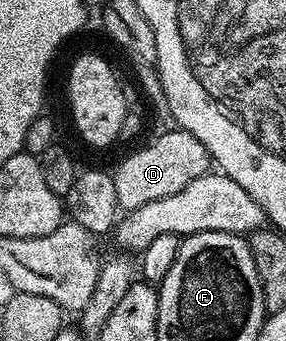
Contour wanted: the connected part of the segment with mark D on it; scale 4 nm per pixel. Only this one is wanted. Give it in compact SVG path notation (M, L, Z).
M172 129L156 136L152 143L147 143L140 151L125 156L120 161L119 168L114 168L117 201L124 212L149 205L149 201L181 193L181 189L189 185L189 181L197 181L197 177L208 174L212 166L213 160L205 145L201 145L201 141L197 141L197 137L187 131Z

